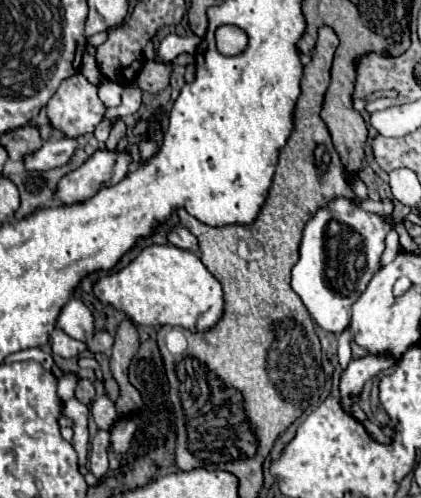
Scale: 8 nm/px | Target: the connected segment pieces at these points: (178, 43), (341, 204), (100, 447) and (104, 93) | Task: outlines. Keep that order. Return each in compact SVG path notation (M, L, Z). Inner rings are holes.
M166 35L156 49L156 61L158 63L170 63L180 53L194 53L200 39L196 35L190 37L178 37L178 35Z
M348 199L328 203L306 223L300 259L292 269L292 289L300 295L308 313L322 329L338 333L338 319L348 319L352 299L362 295L368 281L380 269L380 255L390 229L392 225L384 217L366 213Z
M98 431L94 439L90 441L90 471L102 479L108 471L108 445L110 445L110 433Z
M108 81L108 83L100 85L98 95L100 95L100 99L104 101L104 105L112 105L112 107L116 107L116 105L120 105L120 95L122 95L122 89L124 89L124 87L122 87L120 83Z

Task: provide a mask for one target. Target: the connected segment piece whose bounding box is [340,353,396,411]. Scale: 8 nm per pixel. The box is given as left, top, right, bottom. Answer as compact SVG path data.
M364 355L358 359L352 359L348 369L342 375L340 381L340 393L342 393L342 407L350 411L350 405L358 401L358 395L362 391L364 381L378 375L380 371L394 365L396 359L390 359L390 355Z

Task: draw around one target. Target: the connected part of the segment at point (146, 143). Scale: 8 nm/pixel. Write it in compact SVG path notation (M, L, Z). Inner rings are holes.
M141 140L139 142L141 160L152 157L158 151L158 147L158 144L152 140Z

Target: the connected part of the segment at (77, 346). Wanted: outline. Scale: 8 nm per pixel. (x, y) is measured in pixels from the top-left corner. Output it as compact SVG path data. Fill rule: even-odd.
M60 327L54 329L50 343L52 343L52 351L58 353L58 355L62 355L62 357L78 357L80 353L86 351L86 343L72 339Z

